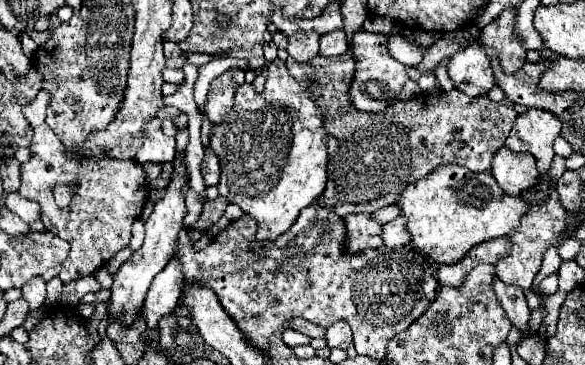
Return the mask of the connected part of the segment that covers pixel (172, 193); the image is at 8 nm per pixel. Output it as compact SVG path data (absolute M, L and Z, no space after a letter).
M180 157L174 159L174 179L172 183L166 187L166 195L160 203L154 205L154 211L150 215L150 219L144 223L146 227L146 239L144 245L134 251L134 255L122 263L118 267L118 271L114 273L114 283L112 283L112 297L110 297L110 315L122 325L122 327L130 327L144 303L144 297L148 293L148 287L152 283L152 279L168 265L168 261L174 255L174 247L176 247L176 239L178 239L178 231L182 229L182 219L186 215L186 207L184 207L184 195L182 195L182 183L186 181L186 165Z

